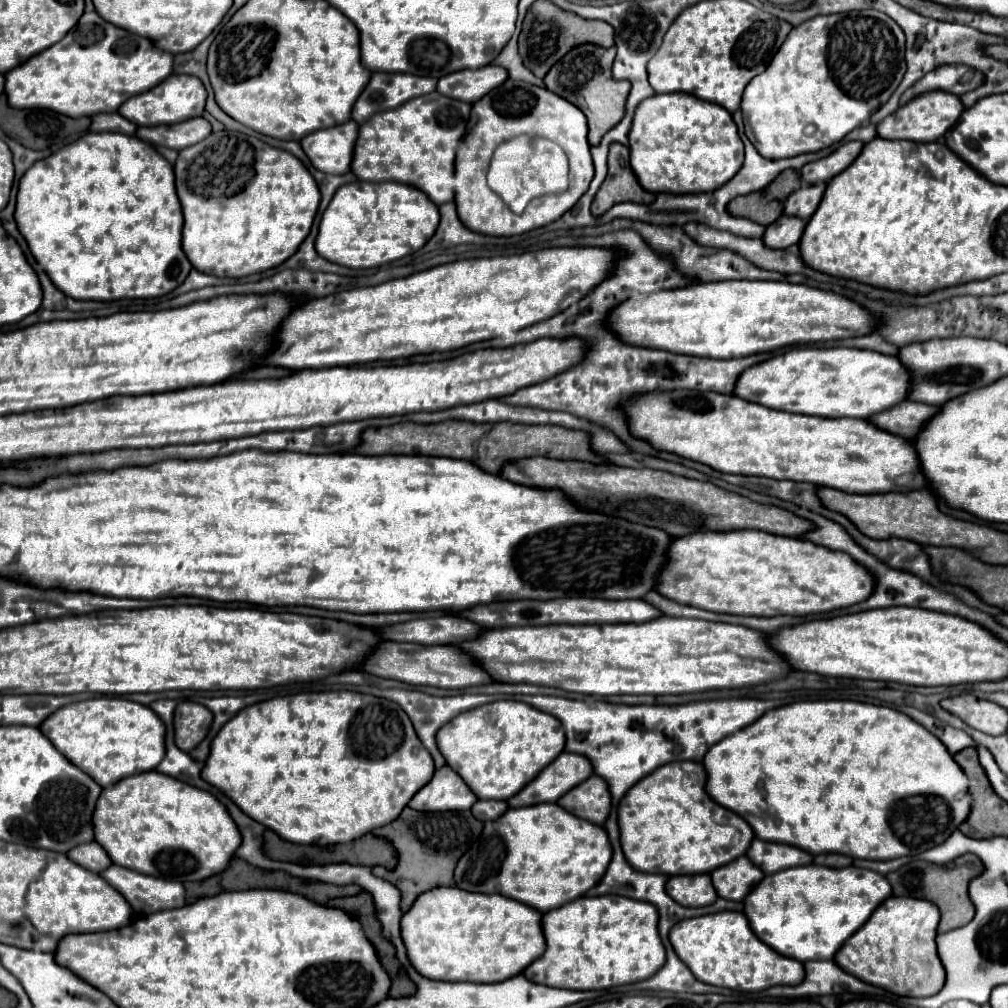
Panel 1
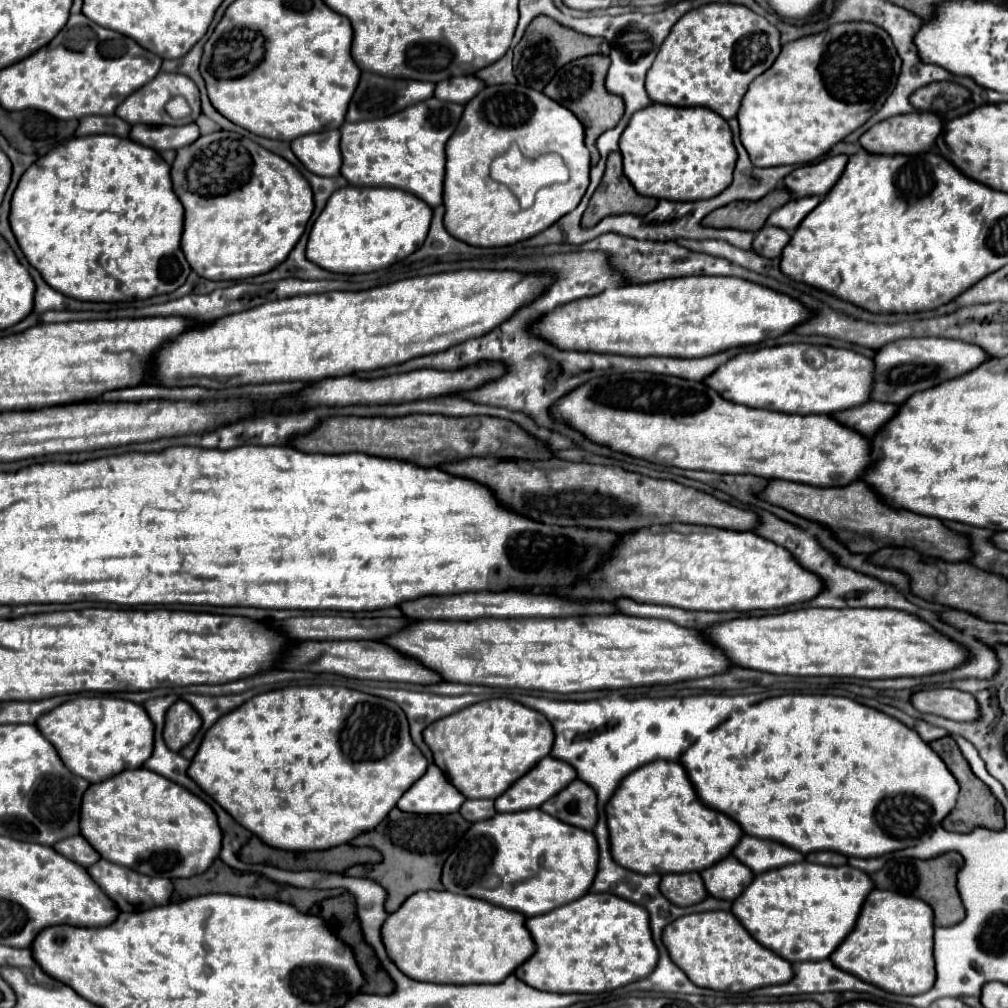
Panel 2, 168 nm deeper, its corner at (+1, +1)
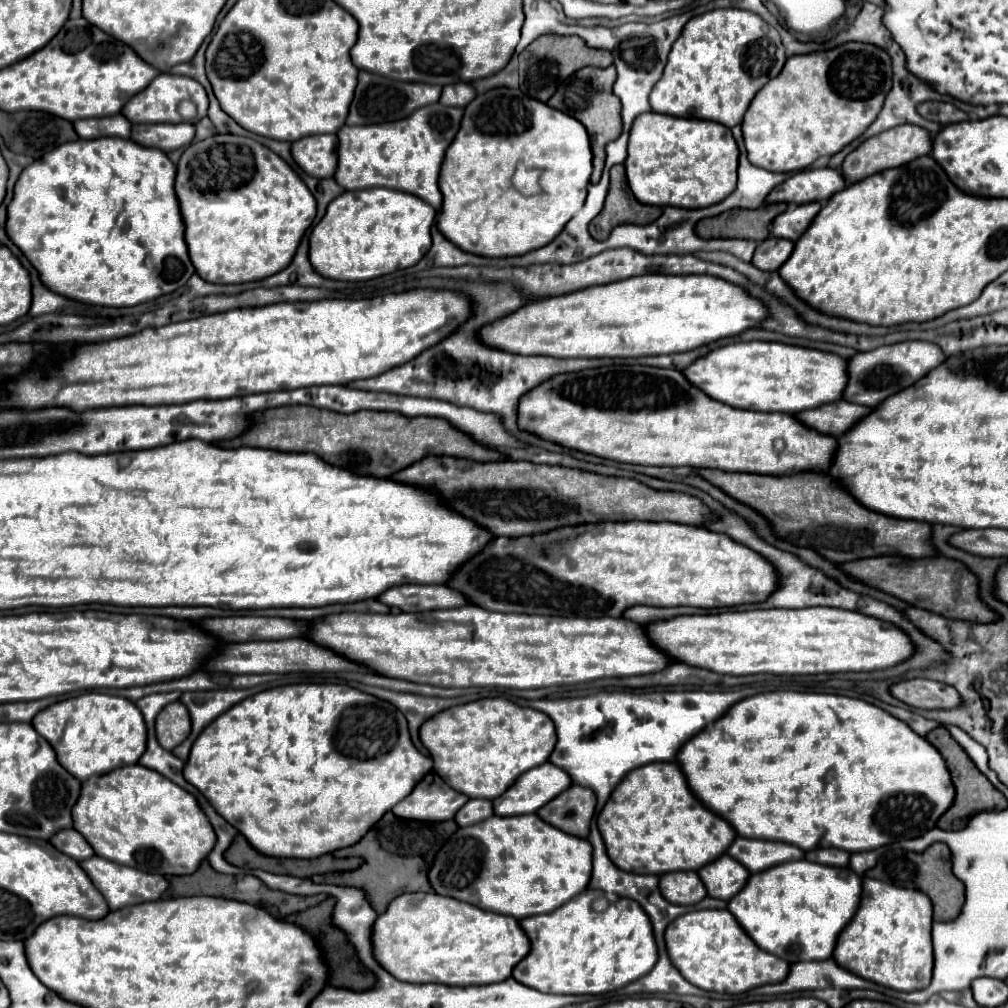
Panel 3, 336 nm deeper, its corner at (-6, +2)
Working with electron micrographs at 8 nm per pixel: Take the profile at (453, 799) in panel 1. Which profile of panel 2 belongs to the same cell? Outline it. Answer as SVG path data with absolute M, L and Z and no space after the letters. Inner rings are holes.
M428 765L428 771L402 795L396 807L418 815L448 815L458 811L464 801L464 795L452 787L446 775L436 765Z

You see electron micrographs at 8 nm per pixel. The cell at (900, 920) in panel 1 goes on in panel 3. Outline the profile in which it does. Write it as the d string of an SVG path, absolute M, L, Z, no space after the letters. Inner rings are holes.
M863 878L861 904L853 920L841 932L833 958L853 974L887 988L903 992L927 988L933 974L931 922L933 906L927 894Z

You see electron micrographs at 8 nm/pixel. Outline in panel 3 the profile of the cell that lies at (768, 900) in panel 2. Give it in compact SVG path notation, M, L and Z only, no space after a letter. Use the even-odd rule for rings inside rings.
M809 860L785 862L781 866L773 866L769 870L753 874L741 894L731 898L729 912L745 928L753 942L757 942L757 946L771 954L777 954L779 958L785 958L789 964L801 960L831 958L841 930L849 924L849 918L853 918L857 902L861 902L861 882L861 876L847 866L823 866Z

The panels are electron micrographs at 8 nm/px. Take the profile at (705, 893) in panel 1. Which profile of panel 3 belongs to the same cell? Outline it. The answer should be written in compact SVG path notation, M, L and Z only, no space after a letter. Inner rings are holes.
M693 870L661 874L659 888L661 888L661 894L665 896L665 900L669 900L673 904L683 904L683 906L697 904L707 896L707 890L705 890L699 874Z

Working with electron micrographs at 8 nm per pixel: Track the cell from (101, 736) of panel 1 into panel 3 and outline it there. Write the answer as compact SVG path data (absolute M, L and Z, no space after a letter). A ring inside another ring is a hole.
M99 692L73 696L41 710L31 724L53 746L61 766L79 780L107 774L125 764L137 764L145 752L145 718L131 700L119 696Z

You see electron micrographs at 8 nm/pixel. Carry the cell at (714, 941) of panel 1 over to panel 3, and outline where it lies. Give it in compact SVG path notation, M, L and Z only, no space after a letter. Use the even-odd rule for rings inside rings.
M695 910L683 914L667 926L665 944L673 966L677 966L683 978L711 992L739 994L769 982L781 982L789 974L789 964L761 950L729 910Z

